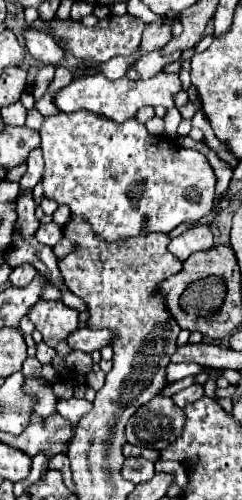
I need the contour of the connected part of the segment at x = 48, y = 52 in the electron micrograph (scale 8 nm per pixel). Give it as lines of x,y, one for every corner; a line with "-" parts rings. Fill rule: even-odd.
24,28
22,36
24,36
24,46
36,60
40,60
44,64
54,64
54,66
58,66
62,62
64,52
48,32

